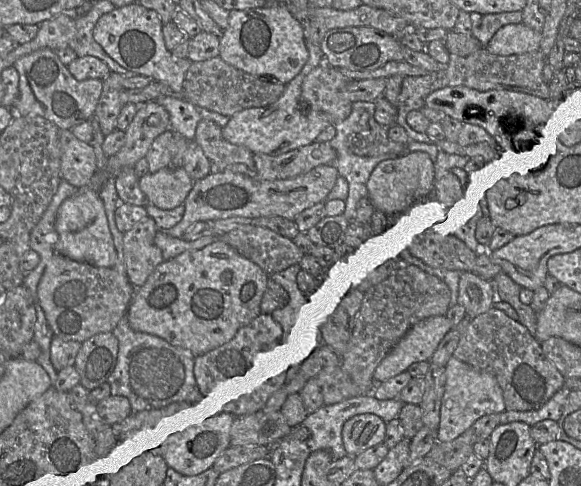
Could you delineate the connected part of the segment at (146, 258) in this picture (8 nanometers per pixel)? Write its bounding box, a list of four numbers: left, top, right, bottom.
[123,216,164,288]

